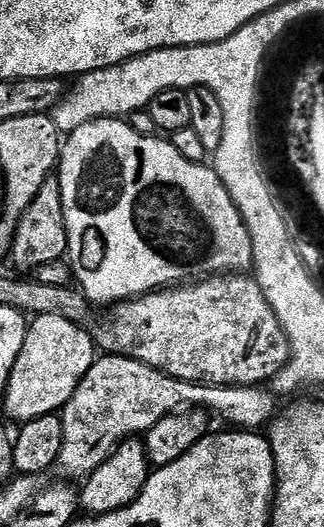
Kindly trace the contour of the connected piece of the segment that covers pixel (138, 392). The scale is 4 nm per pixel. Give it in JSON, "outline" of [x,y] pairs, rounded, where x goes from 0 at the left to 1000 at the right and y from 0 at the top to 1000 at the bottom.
{"outline":[[[315,674],[290,687],[290,694],[272,704],[272,712],[259,712],[259,719],[235,734],[235,742],[222,750],[222,757],[210,757],[210,765],[185,778],[185,789],[191,793],[191,808],[198,810],[198,841],[185,848],[185,863],[179,865],[176,888],[194,890],[216,905],[244,905],[244,909],[262,909],[278,903],[281,898],[296,894],[296,886],[309,886],[324,875],[364,854],[364,846],[380,837],[398,837],[423,831],[429,825],[448,825],[463,812],[481,803],[494,803],[494,795],[506,795],[522,784],[546,784],[571,778],[577,772],[620,772],[651,786],[676,784],[691,797],[701,799],[701,808],[731,810],[747,818],[796,818],[812,810],[830,808],[833,801],[846,797],[852,789],[852,774],[846,776],[846,759],[852,759],[849,748],[821,734],[787,734],[781,731],[605,731],[596,723],[559,723],[540,715],[522,715],[512,708],[481,704],[481,696],[457,696],[457,689],[432,689],[420,681],[404,677],[358,677],[349,674]]]}

